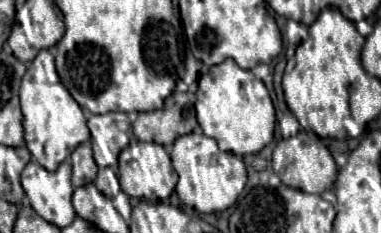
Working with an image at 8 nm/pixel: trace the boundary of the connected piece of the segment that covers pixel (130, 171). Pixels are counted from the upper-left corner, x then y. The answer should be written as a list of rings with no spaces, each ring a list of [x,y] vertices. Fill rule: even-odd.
[[[131,140],[131,144],[119,154],[119,184],[121,190],[131,198],[143,198],[149,202],[165,200],[175,190],[177,174],[171,166],[171,158],[161,144]]]

